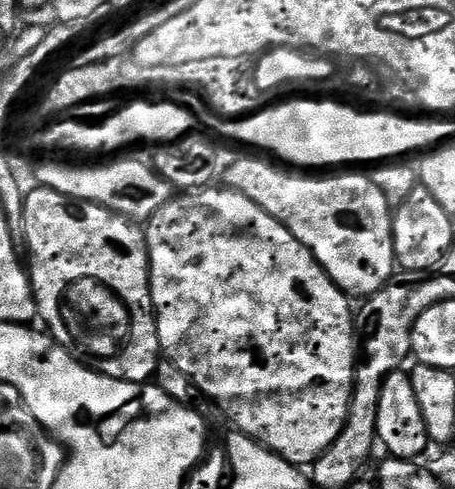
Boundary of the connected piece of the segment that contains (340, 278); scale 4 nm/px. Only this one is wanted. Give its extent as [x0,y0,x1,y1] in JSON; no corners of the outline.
[224,156,396,299]

